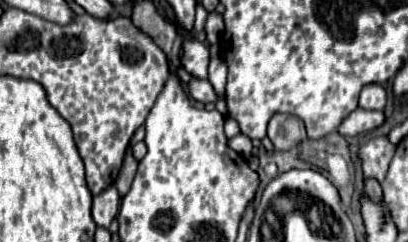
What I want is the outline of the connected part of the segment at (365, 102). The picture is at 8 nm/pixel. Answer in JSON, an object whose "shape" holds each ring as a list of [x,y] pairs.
{"shape":[[[367,84],[359,96],[359,108],[383,110],[387,104],[387,92],[381,84]]]}

